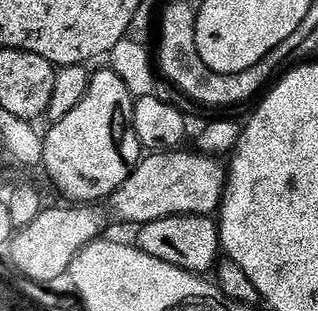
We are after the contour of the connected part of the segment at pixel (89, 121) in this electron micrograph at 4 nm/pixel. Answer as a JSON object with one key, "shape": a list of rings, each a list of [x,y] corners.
{"shape":[[[104,66],[101,72],[98,70],[92,72],[92,81],[86,90],[86,98],[82,98],[82,102],[78,102],[78,106],[74,106],[73,112],[66,114],[66,118],[55,121],[49,132],[43,133],[42,171],[44,170],[45,174],[52,179],[53,186],[68,199],[65,201],[75,202],[80,206],[104,202],[114,194],[114,190],[118,190],[118,186],[122,186],[122,182],[126,182],[130,171],[128,159],[131,158],[132,152],[141,151],[132,125],[133,103],[134,97],[130,94],[130,90],[126,90],[126,82],[122,82],[122,78],[118,78],[118,74],[113,72],[111,67]]]}

